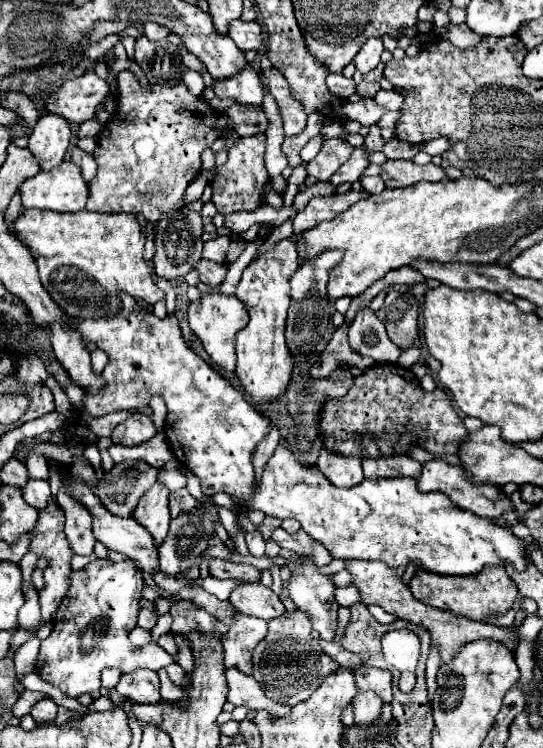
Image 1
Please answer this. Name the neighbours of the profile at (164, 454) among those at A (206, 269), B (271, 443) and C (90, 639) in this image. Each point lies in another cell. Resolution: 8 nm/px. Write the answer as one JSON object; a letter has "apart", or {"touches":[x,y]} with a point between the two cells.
{"A":"apart","B":"apart","C":"apart"}

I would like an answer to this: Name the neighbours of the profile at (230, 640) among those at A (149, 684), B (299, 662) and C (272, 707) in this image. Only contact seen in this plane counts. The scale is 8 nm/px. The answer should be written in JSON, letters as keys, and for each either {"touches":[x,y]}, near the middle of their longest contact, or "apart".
{"A":"apart","B":{"touches":[254,648]},"C":{"touches":[238,670]}}

